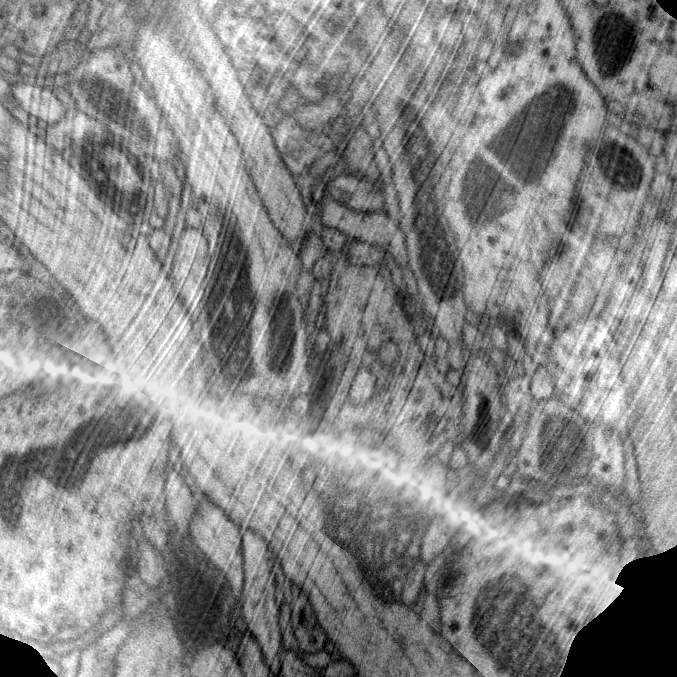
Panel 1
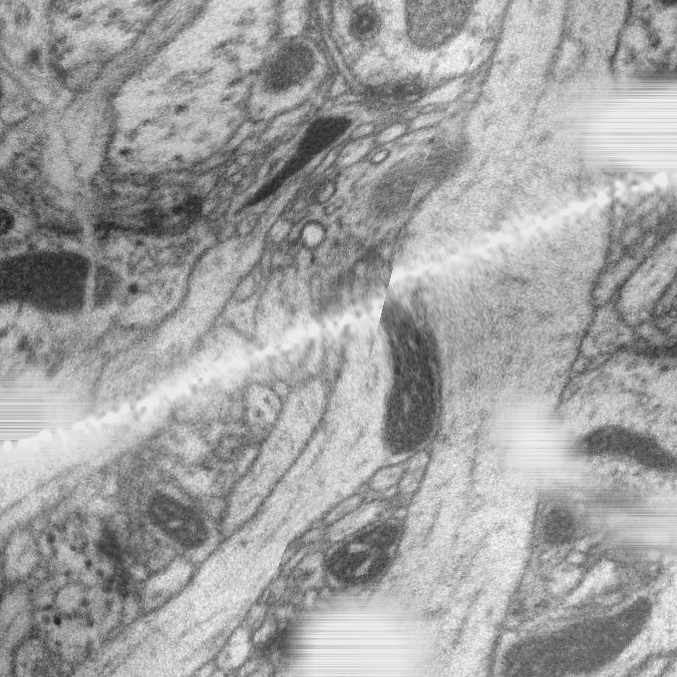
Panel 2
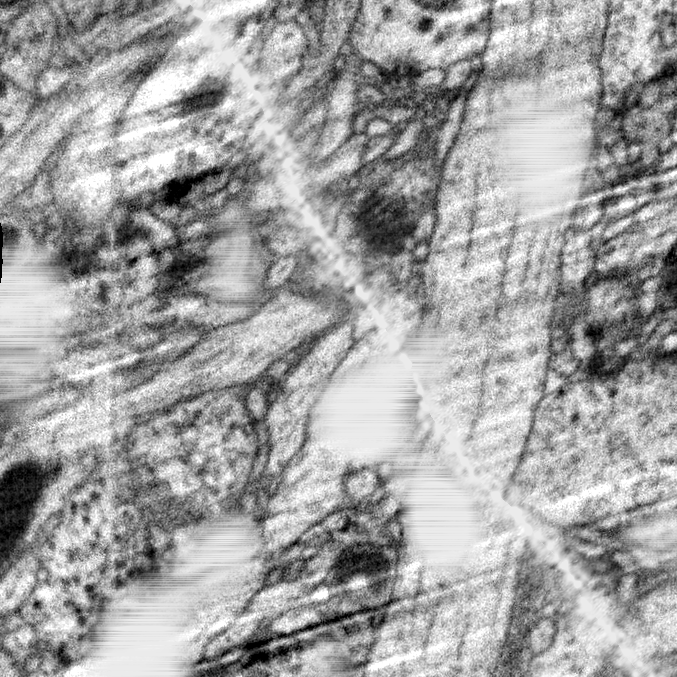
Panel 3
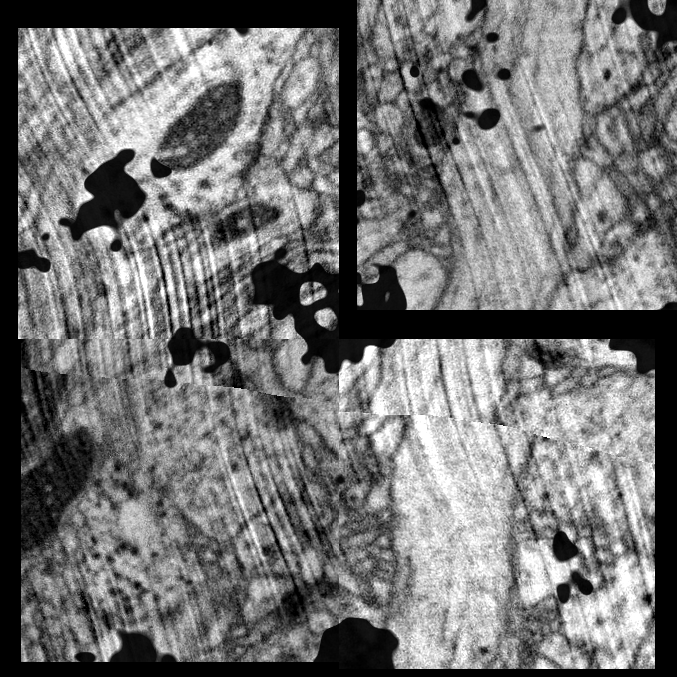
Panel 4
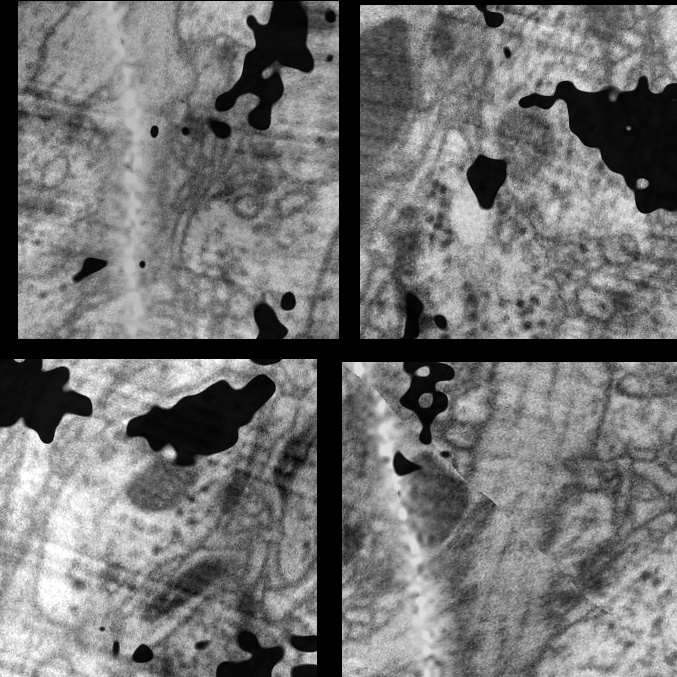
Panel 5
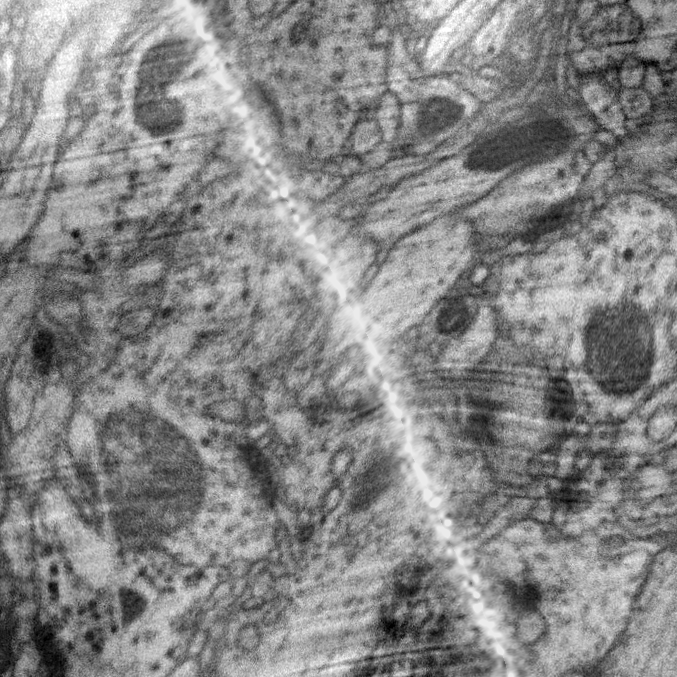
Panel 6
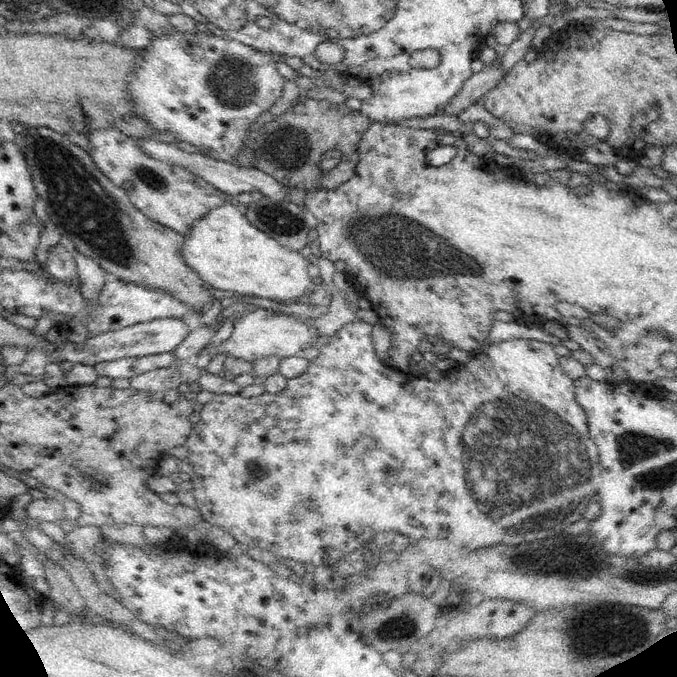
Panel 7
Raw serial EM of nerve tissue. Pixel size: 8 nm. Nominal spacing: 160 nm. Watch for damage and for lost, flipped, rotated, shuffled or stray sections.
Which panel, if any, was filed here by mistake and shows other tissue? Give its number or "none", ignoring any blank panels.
none

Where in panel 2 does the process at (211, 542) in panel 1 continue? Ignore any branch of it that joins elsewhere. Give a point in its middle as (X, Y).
(643, 291)

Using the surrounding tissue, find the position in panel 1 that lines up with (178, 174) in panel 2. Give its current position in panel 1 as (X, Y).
(548, 332)

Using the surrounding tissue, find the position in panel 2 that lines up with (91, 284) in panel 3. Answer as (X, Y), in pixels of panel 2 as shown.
(73, 272)

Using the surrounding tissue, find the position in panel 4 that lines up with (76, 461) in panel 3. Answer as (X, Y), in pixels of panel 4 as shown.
(111, 446)

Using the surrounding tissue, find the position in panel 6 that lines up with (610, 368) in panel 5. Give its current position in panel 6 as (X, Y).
(570, 7)

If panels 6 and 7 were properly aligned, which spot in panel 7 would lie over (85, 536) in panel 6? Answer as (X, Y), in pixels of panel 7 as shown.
(597, 508)

